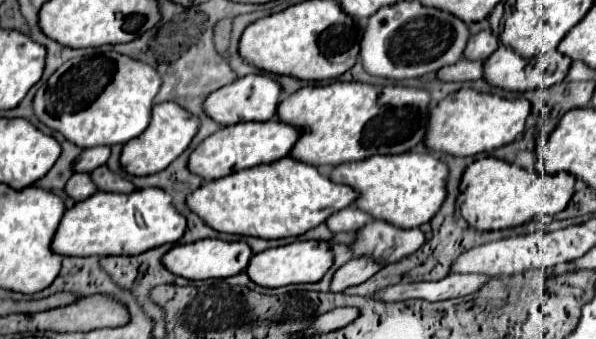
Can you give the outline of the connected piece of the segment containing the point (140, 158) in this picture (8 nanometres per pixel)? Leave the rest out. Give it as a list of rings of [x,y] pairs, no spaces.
[[[168,101],[168,103],[156,105],[152,109],[152,121],[150,121],[148,129],[140,137],[136,137],[124,145],[122,157],[120,157],[122,169],[130,175],[152,175],[152,173],[162,171],[188,149],[198,127],[200,127],[200,119],[196,119],[190,111],[184,111],[184,107],[180,107],[178,103]]]

